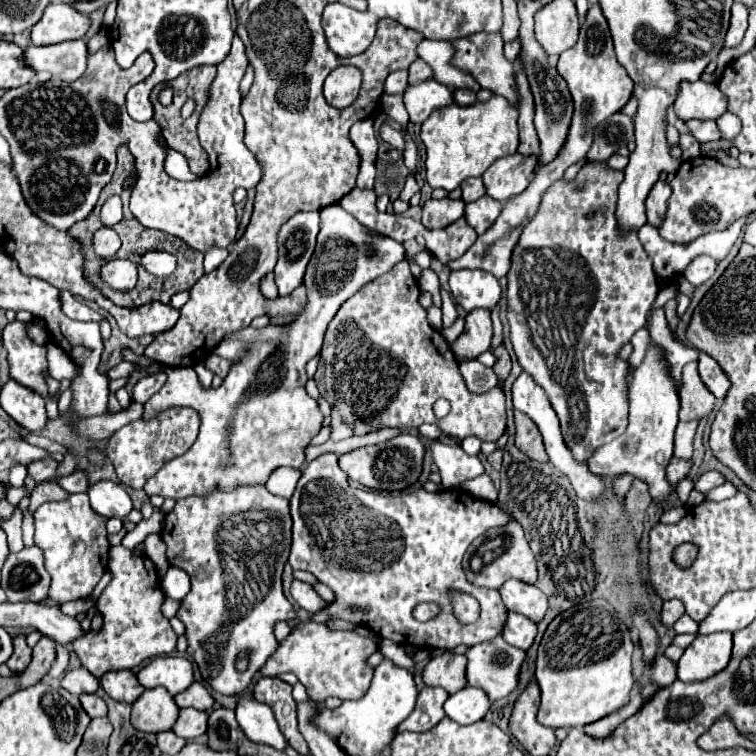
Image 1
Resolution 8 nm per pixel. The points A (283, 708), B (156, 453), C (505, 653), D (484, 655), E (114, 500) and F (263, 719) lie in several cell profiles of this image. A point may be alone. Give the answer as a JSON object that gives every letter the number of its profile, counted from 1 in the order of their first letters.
{"A":1,"B":2,"C":3,"D":3,"E":4,"F":5}

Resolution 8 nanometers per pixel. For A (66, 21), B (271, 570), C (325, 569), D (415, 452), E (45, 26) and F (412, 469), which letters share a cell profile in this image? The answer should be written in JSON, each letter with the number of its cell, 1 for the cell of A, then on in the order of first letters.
{"A":1,"B":2,"C":3,"D":4,"E":1,"F":4}

